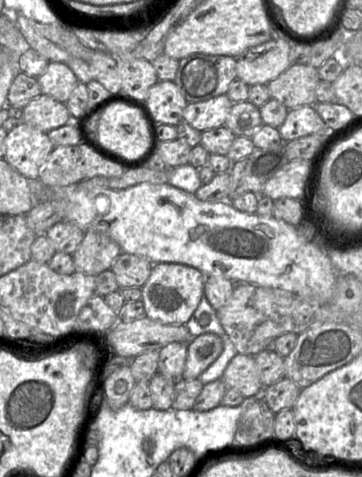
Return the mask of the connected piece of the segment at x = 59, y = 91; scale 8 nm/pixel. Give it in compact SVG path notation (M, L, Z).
M49 62L45 72L37 77L42 94L66 103L78 85L78 79L66 63Z

